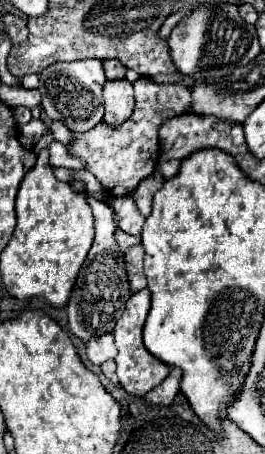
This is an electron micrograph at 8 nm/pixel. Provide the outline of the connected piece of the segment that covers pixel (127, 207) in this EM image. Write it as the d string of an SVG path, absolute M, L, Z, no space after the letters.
M126 195L126 197L118 197L118 199L110 199L110 201L122 201L122 207L118 211L118 227L128 235L140 235L146 219L130 205L132 197Z

